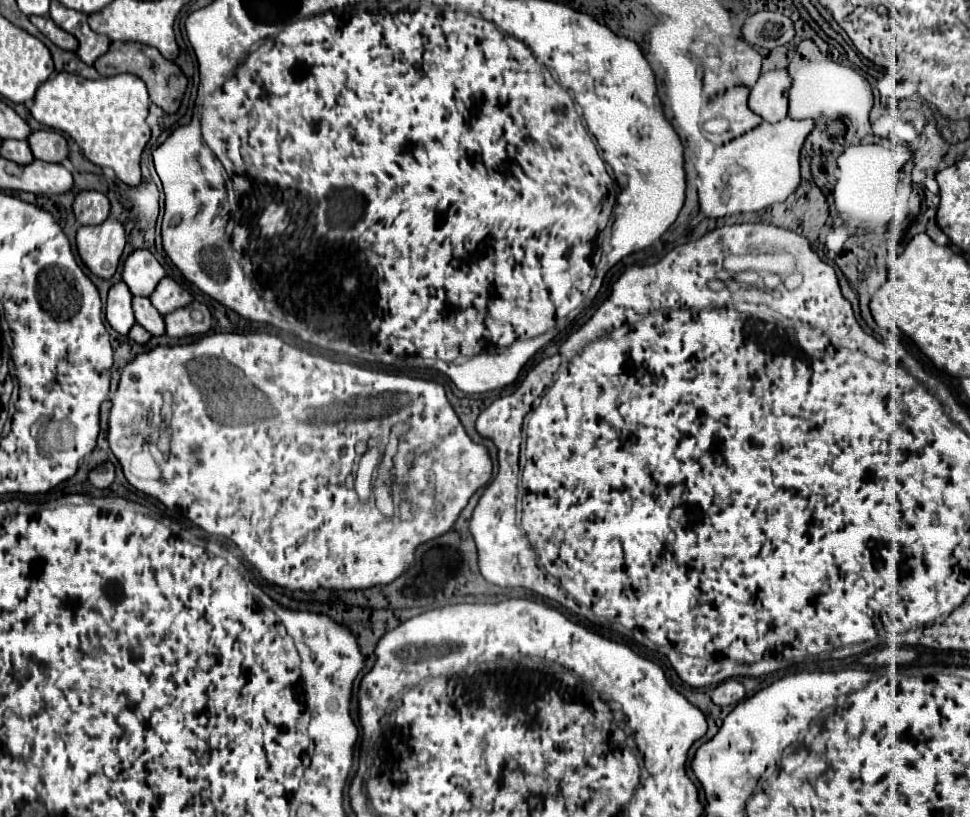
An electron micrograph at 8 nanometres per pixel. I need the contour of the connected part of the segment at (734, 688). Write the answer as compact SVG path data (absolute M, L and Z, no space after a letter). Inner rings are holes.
M725 680L721 682L717 688L711 690L711 700L717 706L729 706L729 704L737 704L745 698L745 688L741 682L737 680Z

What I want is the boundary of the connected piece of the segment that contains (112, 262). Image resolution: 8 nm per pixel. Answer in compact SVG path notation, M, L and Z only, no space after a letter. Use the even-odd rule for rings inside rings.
M109 216L97 226L81 226L75 240L81 262L95 276L111 278L115 274L125 246L125 230L119 220Z

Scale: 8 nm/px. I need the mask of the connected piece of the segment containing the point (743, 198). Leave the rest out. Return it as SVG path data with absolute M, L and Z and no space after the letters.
M785 116L775 124L761 122L739 138L715 148L711 160L701 170L699 204L703 214L709 218L723 218L729 214L755 212L783 202L799 186L801 148L813 128L815 120L811 118L793 120Z

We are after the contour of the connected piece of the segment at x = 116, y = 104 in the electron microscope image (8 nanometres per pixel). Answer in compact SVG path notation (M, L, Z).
M55 74L37 88L31 116L43 126L69 134L89 162L101 168L109 166L121 182L139 186L139 160L151 138L151 130L145 122L147 110L149 94L145 82L135 74L117 74L99 80L79 78L75 74Z

